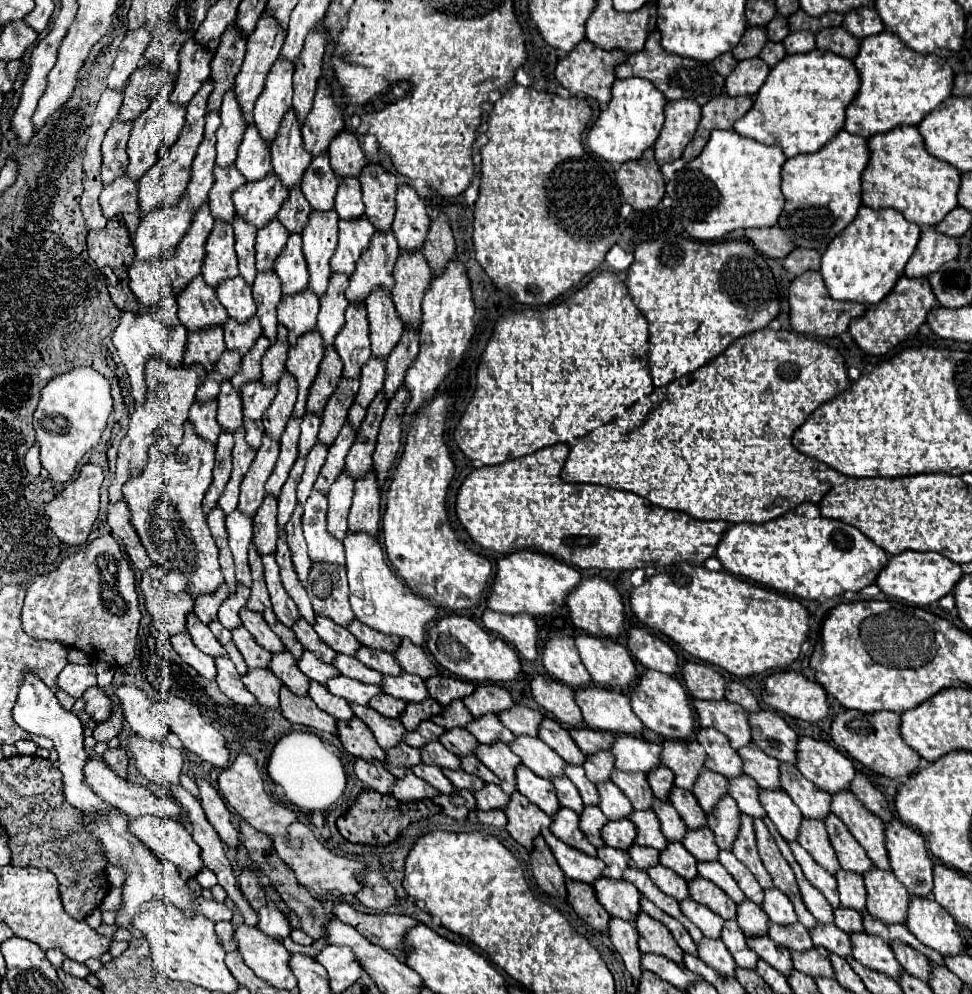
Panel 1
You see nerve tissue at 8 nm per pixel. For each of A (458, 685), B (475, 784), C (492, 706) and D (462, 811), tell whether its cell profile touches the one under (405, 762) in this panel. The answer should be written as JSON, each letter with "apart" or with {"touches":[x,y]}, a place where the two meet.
{"A":"apart","B":"apart","C":"apart","D":"apart"}

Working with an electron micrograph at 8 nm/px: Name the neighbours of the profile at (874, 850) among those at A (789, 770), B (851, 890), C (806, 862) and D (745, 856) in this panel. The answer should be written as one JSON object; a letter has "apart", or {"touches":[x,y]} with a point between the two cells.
{"A":{"touches":[831,803]},"B":"apart","C":"apart","D":"apart"}

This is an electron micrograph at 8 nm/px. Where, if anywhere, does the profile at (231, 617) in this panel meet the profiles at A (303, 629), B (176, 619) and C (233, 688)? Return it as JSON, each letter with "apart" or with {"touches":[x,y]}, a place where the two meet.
{"A":"apart","B":"apart","C":"apart"}

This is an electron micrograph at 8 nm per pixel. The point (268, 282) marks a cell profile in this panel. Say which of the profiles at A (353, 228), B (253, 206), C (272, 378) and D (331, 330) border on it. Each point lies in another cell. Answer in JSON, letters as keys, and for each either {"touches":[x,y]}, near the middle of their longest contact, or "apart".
{"A":"apart","B":"apart","C":{"touches":[276,334]},"D":"apart"}

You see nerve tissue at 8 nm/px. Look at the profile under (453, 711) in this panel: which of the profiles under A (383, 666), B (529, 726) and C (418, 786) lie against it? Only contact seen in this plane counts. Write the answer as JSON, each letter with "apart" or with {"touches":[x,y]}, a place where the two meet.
{"A":"apart","B":"apart","C":"apart"}

